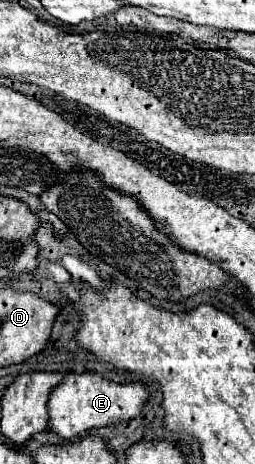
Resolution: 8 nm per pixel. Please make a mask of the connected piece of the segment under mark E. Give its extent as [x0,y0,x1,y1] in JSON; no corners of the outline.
[47,372,149,438]

